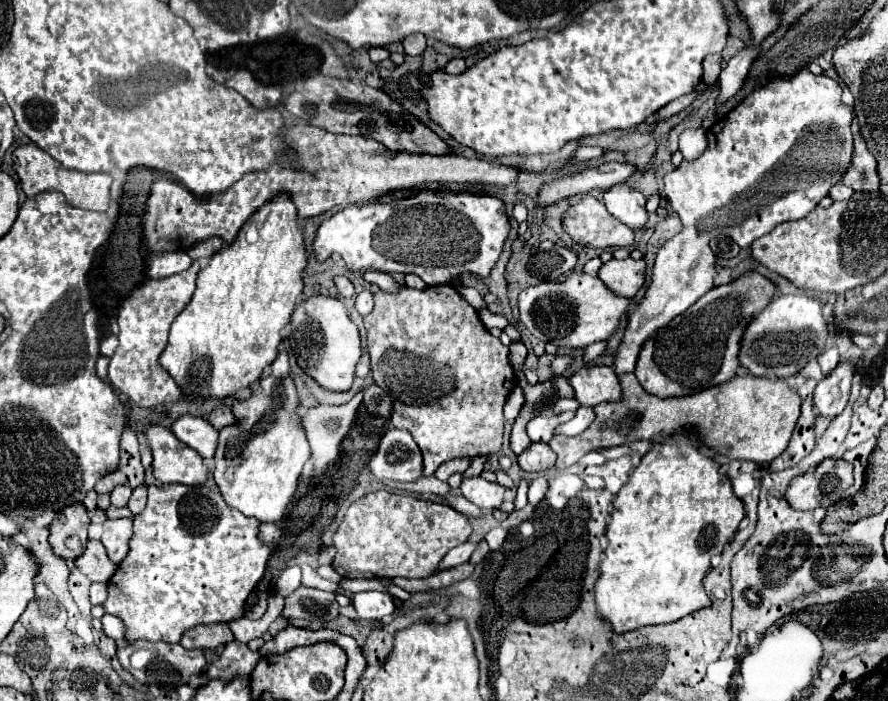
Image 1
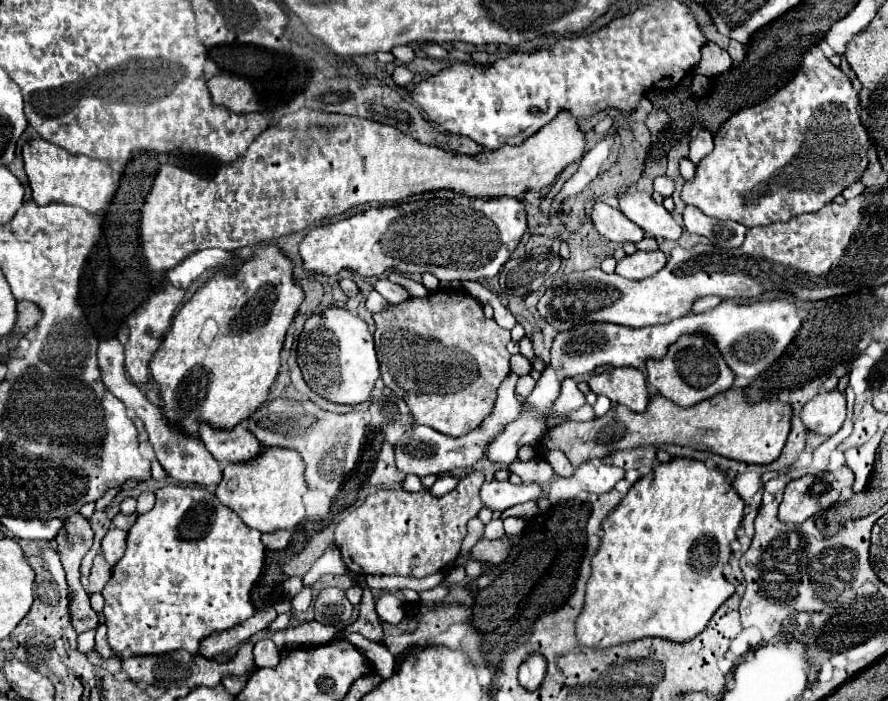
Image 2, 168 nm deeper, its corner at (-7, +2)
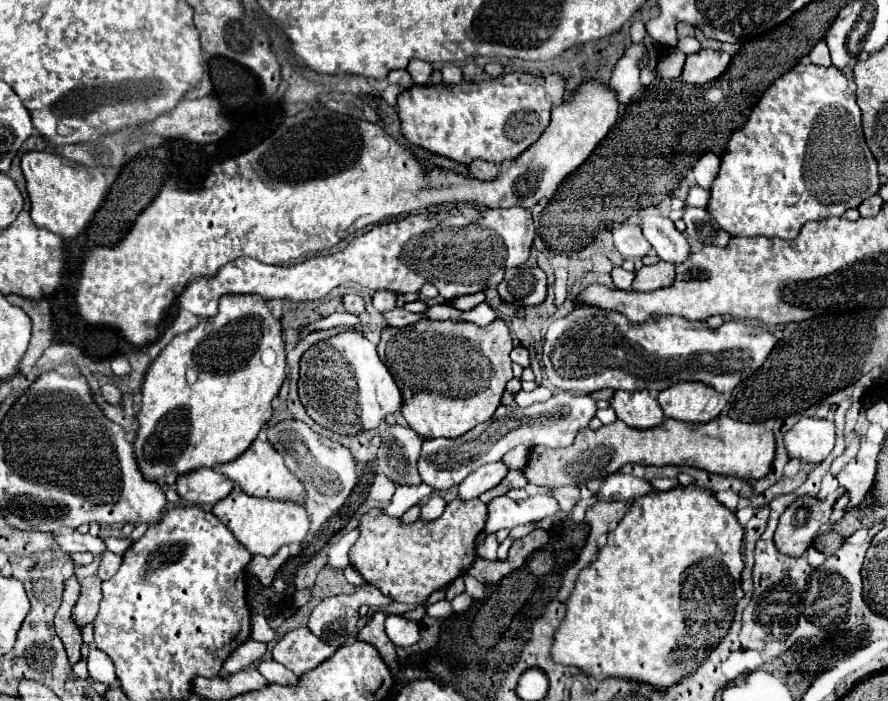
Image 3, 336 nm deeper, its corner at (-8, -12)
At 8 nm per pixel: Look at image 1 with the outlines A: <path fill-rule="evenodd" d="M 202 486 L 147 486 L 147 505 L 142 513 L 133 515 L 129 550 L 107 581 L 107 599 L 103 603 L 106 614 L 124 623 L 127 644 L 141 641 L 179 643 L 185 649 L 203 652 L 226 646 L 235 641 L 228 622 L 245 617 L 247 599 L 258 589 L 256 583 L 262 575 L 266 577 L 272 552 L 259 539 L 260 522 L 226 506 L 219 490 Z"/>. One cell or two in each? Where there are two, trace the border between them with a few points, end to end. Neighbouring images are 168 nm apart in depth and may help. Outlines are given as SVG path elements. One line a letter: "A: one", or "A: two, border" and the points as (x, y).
A: two, border (227, 623), (214, 622), (193, 626), (182, 635), (179, 643)

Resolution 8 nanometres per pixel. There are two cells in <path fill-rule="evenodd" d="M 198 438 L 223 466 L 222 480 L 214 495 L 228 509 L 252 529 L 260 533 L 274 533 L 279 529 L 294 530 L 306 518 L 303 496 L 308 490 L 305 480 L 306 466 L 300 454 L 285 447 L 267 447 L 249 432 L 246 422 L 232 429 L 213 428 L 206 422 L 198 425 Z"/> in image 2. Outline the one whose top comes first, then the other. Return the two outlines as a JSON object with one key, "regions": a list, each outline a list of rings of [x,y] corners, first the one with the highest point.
{"regions":[[[[200,422],[198,438],[223,467],[228,463],[253,459],[263,446],[258,438],[249,432],[246,422],[238,423],[232,429],[213,428],[206,422]]],[[[262,446],[261,452],[249,461],[228,463],[214,495],[252,529],[274,533],[279,529],[294,530],[306,518],[303,496],[308,490],[306,466],[300,454],[285,447]]]]}

